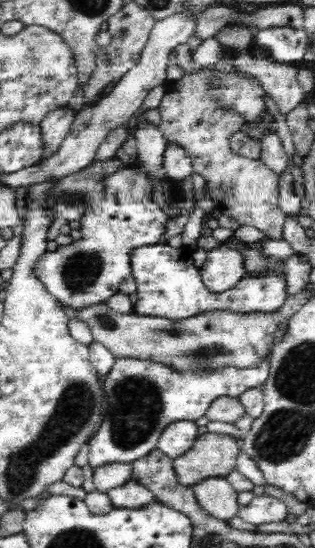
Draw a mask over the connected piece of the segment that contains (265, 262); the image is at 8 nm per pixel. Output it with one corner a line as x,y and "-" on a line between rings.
234,236
223,240
221,244
225,245
225,247
237,249
237,252
243,255
243,264
245,267
245,275
243,278
257,272
271,271
276,272
277,276
281,276
284,279
284,260
281,258
273,258
266,254
262,250
261,244
260,247
257,247
255,243
246,244

